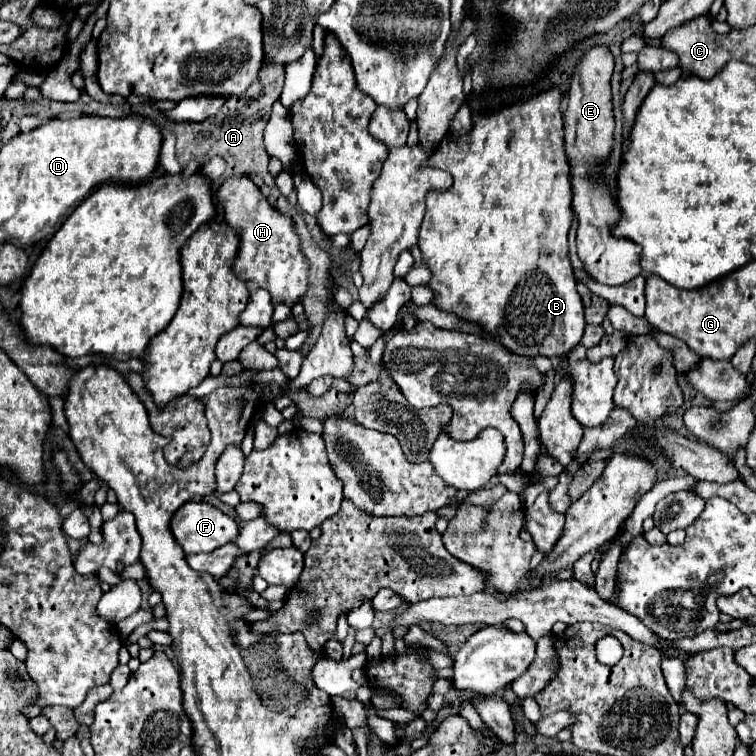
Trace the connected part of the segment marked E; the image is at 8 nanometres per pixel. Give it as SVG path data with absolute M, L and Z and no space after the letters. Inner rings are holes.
M605 45L591 47L575 65L569 85L569 103L565 111L565 153L571 165L573 213L577 215L577 253L585 269L597 283L623 285L641 275L639 255L641 247L631 239L617 239L613 225L619 223L621 211L611 195L607 183L593 175L597 173L613 149L613 109L611 109L611 73L613 55Z

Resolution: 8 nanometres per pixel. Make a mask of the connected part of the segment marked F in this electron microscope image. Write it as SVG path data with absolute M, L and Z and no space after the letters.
M187 501L173 515L171 531L173 531L175 539L179 541L179 545L183 547L183 551L189 555L189 553L209 553L209 551L213 551L213 549L217 549L221 545L227 545L227 543L235 541L235 535L239 535L239 525L231 515L223 513L221 509L217 509L211 503Z

